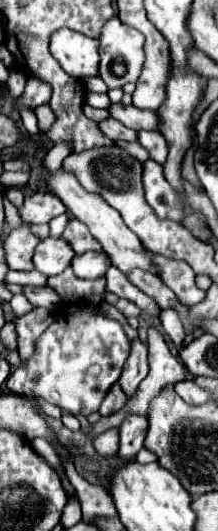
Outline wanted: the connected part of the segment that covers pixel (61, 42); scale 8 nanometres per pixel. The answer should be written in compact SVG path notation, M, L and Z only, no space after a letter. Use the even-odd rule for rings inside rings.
M61 28L55 32L55 60L73 78L99 76L97 40L81 32Z

